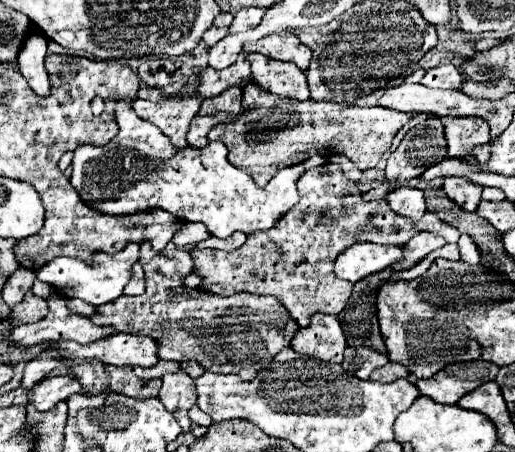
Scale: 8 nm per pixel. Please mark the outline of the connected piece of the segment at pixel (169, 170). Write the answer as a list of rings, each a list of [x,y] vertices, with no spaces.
[[[116,100],[118,134],[106,146],[82,145],[74,150],[70,183],[80,198],[104,214],[132,216],[144,208],[162,208],[184,222],[204,222],[212,236],[228,238],[236,230],[252,234],[268,230],[296,202],[296,182],[310,170],[322,166],[322,156],[282,168],[272,182],[258,188],[246,172],[228,162],[224,142],[214,140],[206,148],[176,148],[154,124],[140,118],[130,102]]]

